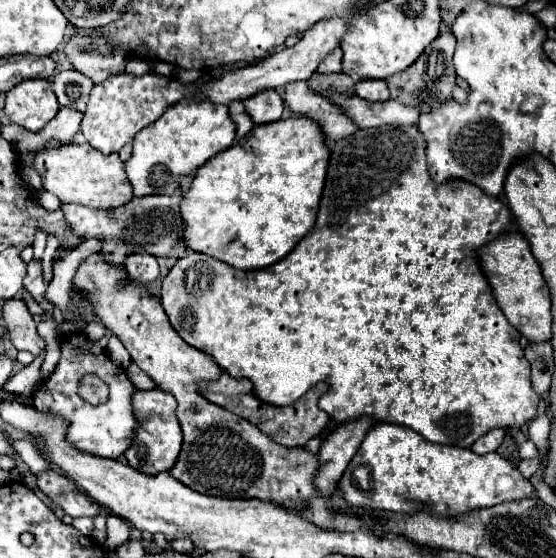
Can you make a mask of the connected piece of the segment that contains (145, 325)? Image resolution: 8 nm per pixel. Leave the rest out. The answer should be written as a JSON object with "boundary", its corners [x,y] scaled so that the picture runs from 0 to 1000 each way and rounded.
{"boundary":[[[180,455],[158,459],[144,470],[129,498],[129,520],[151,527],[151,538],[165,548],[180,577],[216,606],[237,645],[284,688],[284,695],[317,713],[317,746],[331,774],[327,810],[317,835],[306,842],[317,860],[374,889],[489,896],[514,914],[532,914],[529,903],[543,892],[554,900],[554,910],[543,910],[540,918],[579,946],[637,953],[651,943],[647,928],[612,918],[619,910],[647,914],[626,907],[612,878],[604,878],[597,892],[568,885],[561,867],[572,839],[568,814],[558,814],[547,803],[522,806],[496,796],[439,749],[410,735],[396,735],[396,728],[385,728],[356,706],[353,681],[388,681],[399,667],[388,652],[381,652],[385,645],[374,642],[374,634],[342,624],[309,591],[284,530],[270,527],[255,513],[245,513],[219,477],[191,470]]]}

